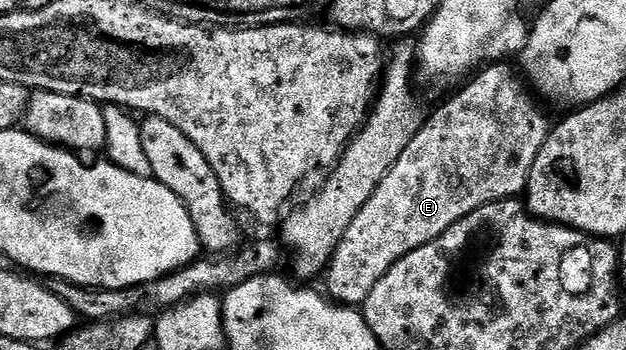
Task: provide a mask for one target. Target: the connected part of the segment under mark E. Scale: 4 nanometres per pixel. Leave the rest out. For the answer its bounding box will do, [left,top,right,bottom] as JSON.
[323,62,552,308]

